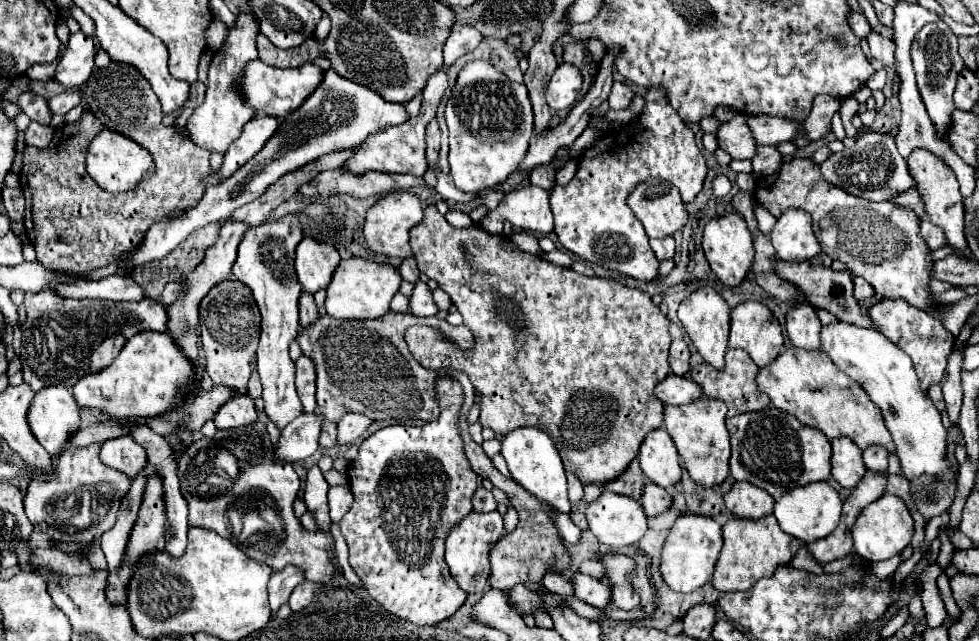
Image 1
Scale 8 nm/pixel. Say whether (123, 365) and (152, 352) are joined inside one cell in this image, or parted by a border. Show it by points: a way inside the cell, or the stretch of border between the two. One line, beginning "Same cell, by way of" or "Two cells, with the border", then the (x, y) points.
Same cell, by way of (137, 359)

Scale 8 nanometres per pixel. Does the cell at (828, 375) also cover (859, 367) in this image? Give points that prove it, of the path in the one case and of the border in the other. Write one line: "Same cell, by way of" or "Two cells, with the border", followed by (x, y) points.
Two cells, with the border (821, 351), (824, 351), (832, 359), (834, 366), (838, 370), (841, 370), (847, 377), (855, 380), (862, 387), (868, 398), (881, 410), (883, 417)

